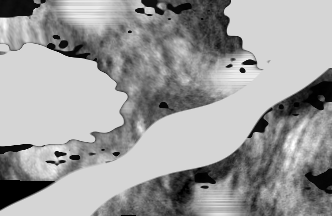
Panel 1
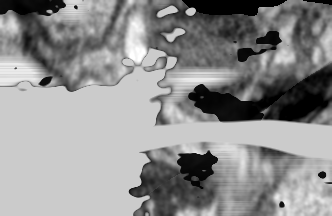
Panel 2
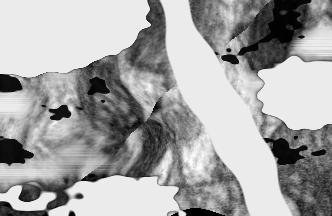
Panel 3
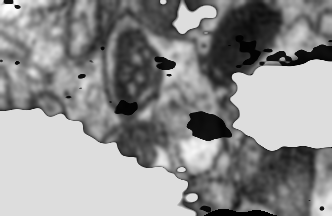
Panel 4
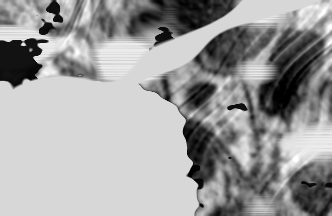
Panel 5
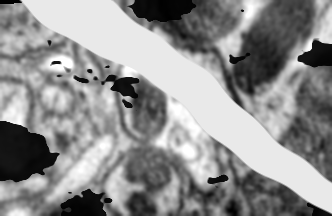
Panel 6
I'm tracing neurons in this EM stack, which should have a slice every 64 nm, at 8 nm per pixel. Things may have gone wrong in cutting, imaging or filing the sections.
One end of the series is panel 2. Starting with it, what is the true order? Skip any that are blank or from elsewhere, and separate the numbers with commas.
2, 1, 5, 6, 4, 3

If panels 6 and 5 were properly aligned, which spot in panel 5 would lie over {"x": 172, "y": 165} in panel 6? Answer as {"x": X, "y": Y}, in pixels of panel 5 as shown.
{"x": 211, "y": 154}

